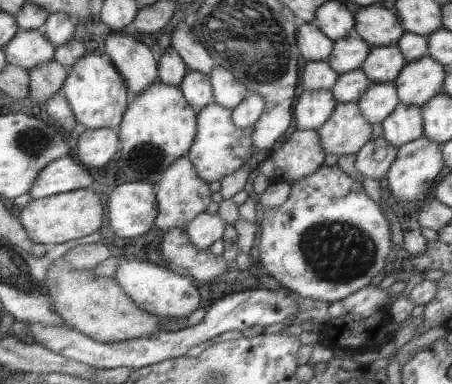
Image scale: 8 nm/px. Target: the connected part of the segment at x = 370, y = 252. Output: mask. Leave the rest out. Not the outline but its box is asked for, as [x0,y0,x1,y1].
[258,164,392,301]

